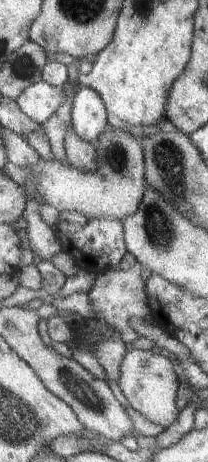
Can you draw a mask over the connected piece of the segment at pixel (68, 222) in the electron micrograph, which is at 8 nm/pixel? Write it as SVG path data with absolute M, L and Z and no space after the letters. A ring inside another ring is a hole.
M77 211L60 213L59 226L55 232L64 251L72 256L79 268L94 272L117 271L125 258L128 248L125 240L124 224L118 218L89 218Z

